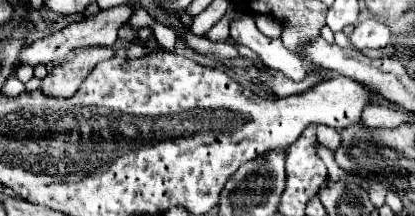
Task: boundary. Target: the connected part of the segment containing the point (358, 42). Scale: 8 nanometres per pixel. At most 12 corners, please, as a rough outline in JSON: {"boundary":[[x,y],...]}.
{"boundary":[[364,19],[348,35],[360,51],[390,43],[388,25]]}

